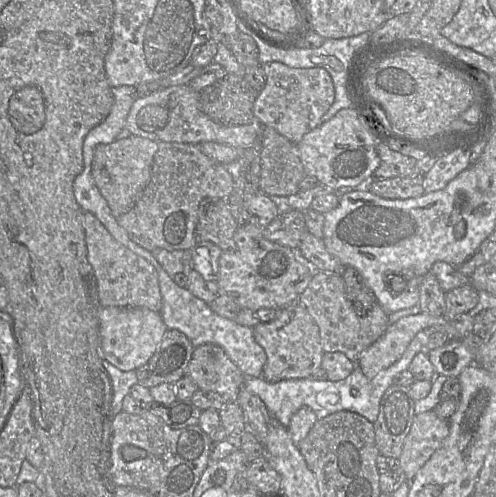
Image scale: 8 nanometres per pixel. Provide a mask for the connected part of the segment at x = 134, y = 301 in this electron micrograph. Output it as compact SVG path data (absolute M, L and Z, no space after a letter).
M83 212L83 227L87 258L95 272L102 307L141 307L160 312L162 297L158 274L153 265L115 240L91 212Z

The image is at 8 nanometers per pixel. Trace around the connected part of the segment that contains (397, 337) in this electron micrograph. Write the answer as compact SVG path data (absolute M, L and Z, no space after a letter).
M425 312L400 318L389 325L385 333L361 354L357 366L367 378L372 379L402 357L419 331L442 328L442 320L443 317Z

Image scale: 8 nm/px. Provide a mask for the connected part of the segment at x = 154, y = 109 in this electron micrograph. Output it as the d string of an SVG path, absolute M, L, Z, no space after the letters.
M179 85L162 88L148 96L137 98L130 109L125 128L134 136L141 136L156 143L217 142L245 150L260 139L262 124L259 121L239 126L218 124L200 110L198 92L192 90L189 85Z

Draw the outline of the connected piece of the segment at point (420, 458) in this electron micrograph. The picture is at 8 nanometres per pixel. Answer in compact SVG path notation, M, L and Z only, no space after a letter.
M434 410L414 416L412 426L405 438L399 467L412 481L420 468L443 444L450 432L449 423L437 416Z

